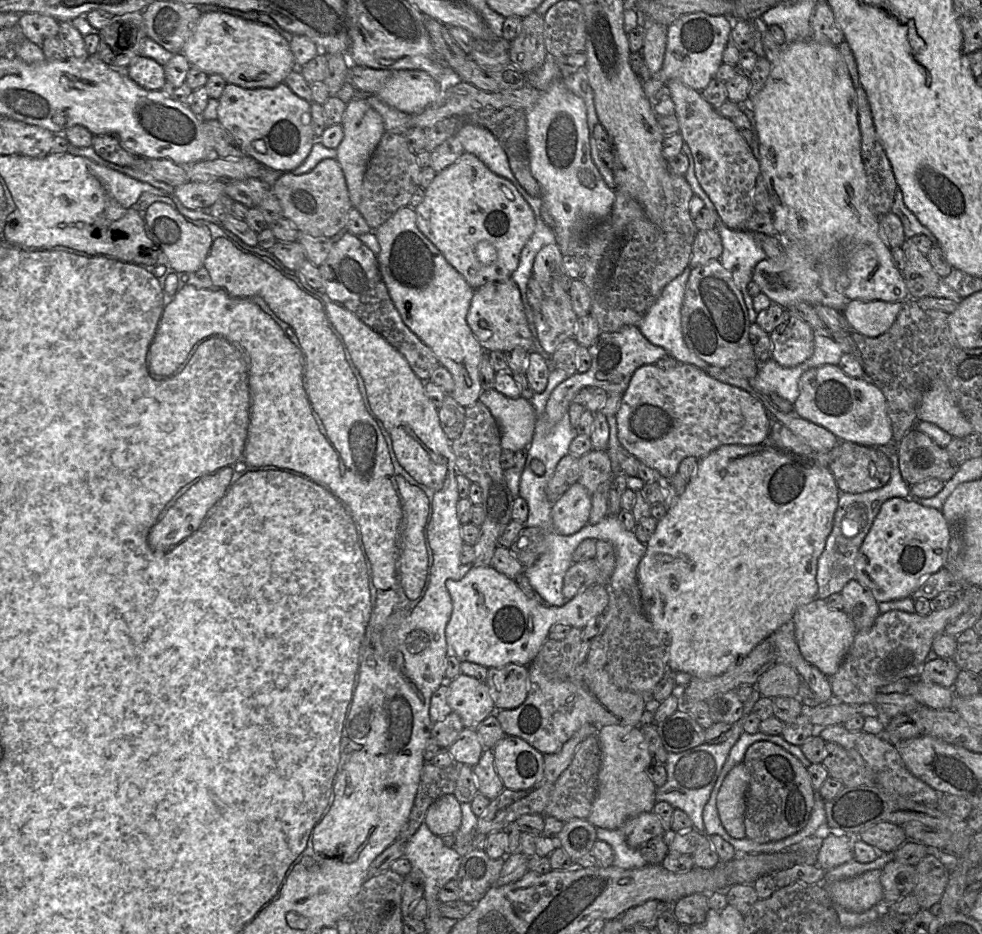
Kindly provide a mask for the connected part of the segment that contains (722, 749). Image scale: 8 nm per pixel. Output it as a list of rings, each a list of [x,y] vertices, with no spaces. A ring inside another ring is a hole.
[[[756,685],[746,702],[743,704],[743,713],[741,718],[731,725],[727,732],[726,739],[718,744],[702,744],[680,753],[668,753],[665,763],[666,782],[655,790],[655,800],[668,802],[674,809],[680,809],[685,812],[693,823],[693,827],[700,833],[704,833],[704,823],[702,812],[705,804],[709,800],[711,791],[718,775],[728,757],[728,754],[736,743],[741,733],[744,732],[743,724],[746,717],[752,712],[756,701],[761,697]]]

